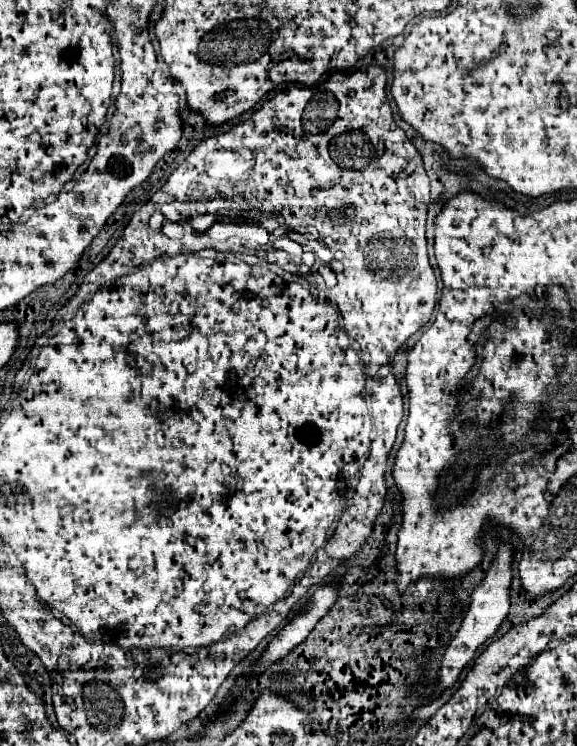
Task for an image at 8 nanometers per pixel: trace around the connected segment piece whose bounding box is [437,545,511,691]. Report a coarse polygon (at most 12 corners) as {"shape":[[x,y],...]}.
{"shape":[[501,545],[443,655],[439,691],[457,681],[509,611],[511,547]]}

